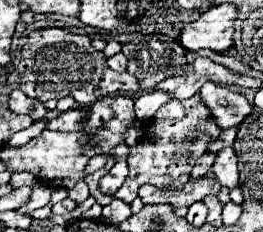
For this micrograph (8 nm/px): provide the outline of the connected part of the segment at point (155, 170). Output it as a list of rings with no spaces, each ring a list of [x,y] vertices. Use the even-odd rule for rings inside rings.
[[[194,94],[188,100],[170,100],[164,106],[160,106],[158,112],[154,114],[151,132],[143,136],[136,146],[130,148],[130,152],[126,156],[130,176],[126,178],[124,186],[116,194],[106,196],[98,190],[98,182],[116,162],[112,154],[106,154],[108,156],[106,166],[102,170],[90,174],[88,178],[84,178],[84,182],[88,184],[90,194],[94,196],[94,200],[100,206],[108,206],[112,200],[122,200],[122,202],[130,204],[138,196],[138,188],[142,184],[152,184],[152,186],[158,186],[164,190],[180,190],[190,180],[190,172],[196,164],[196,158],[200,158],[204,152],[208,152],[208,144],[218,140],[218,134],[220,134],[220,128],[214,122],[206,104],[202,102],[200,94]]]

